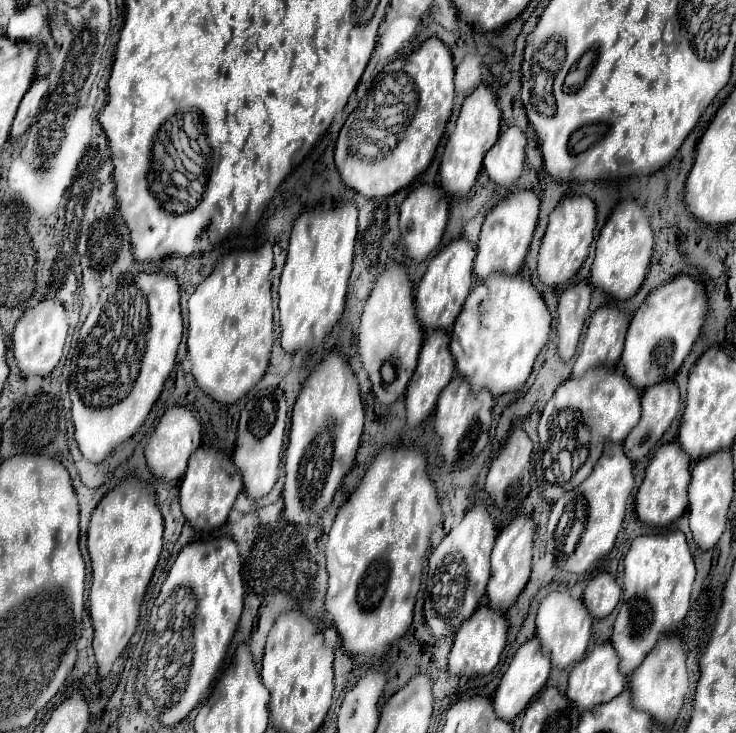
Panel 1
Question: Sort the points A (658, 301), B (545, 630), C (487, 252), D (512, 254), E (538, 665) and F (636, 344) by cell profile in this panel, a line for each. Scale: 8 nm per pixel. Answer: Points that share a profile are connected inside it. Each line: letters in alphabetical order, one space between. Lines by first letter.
A F
B
C D
E

